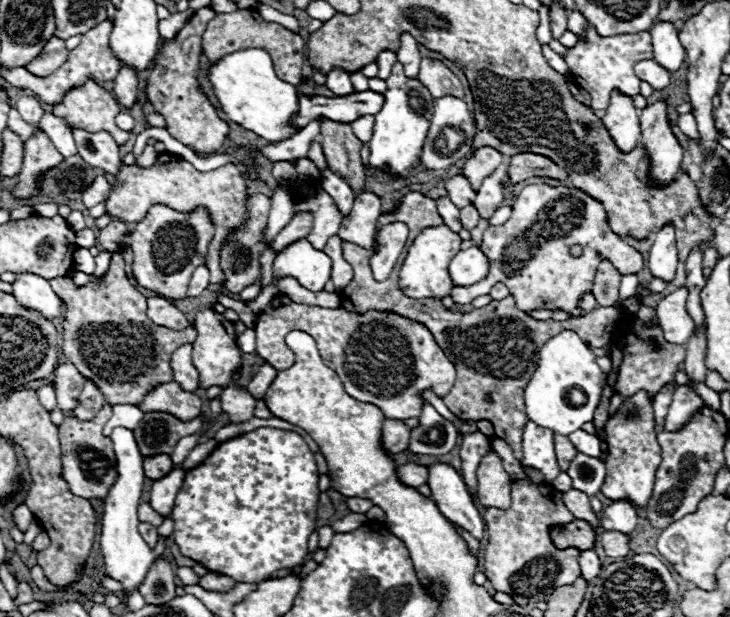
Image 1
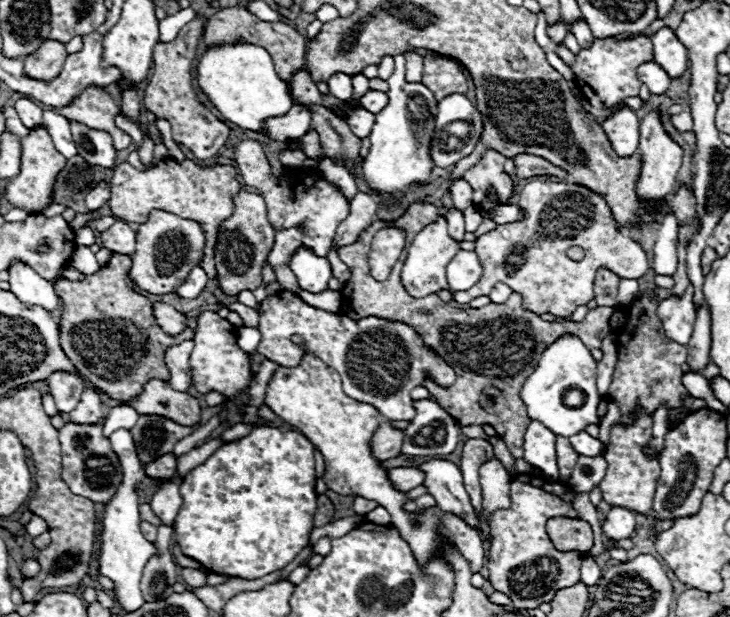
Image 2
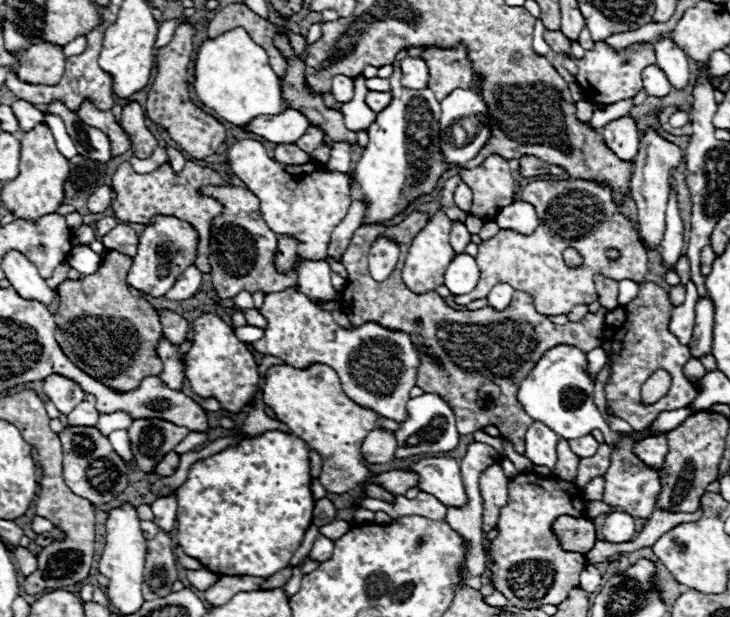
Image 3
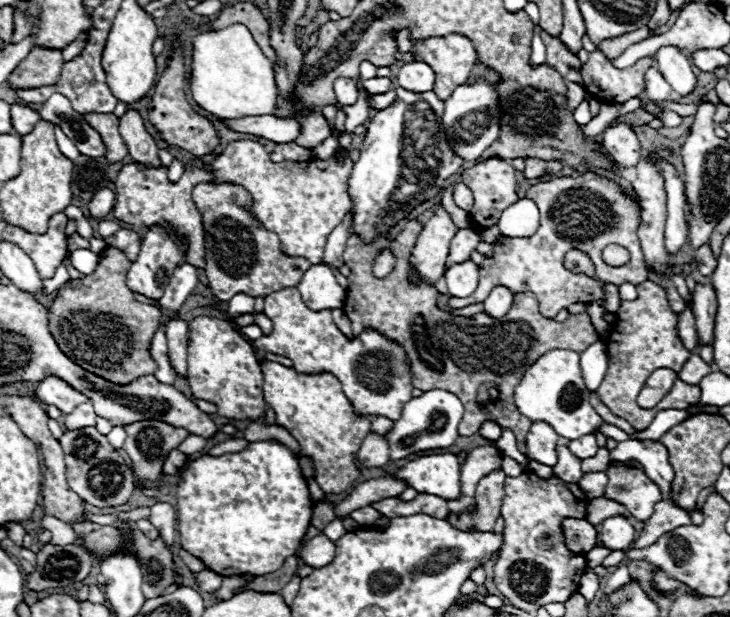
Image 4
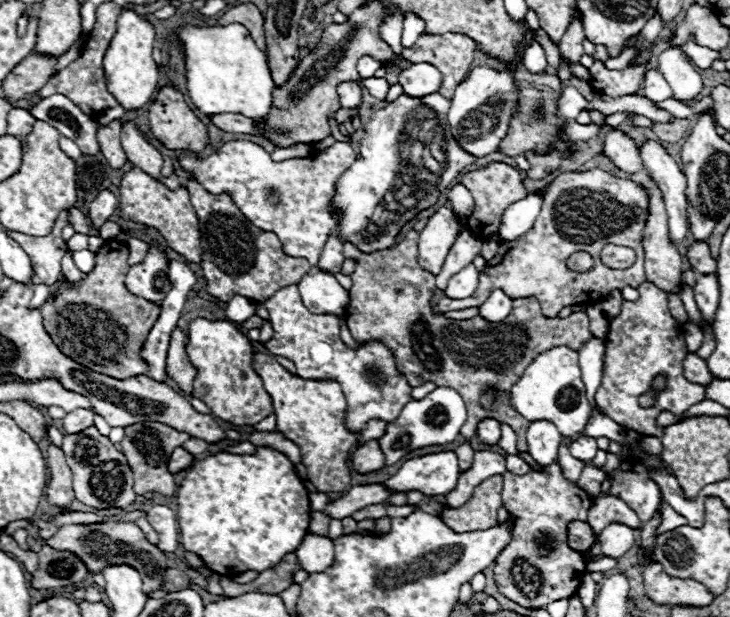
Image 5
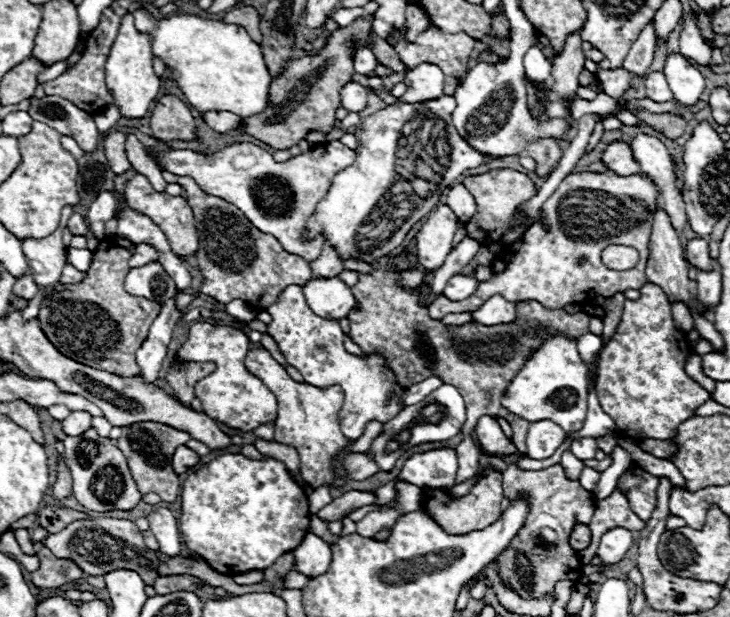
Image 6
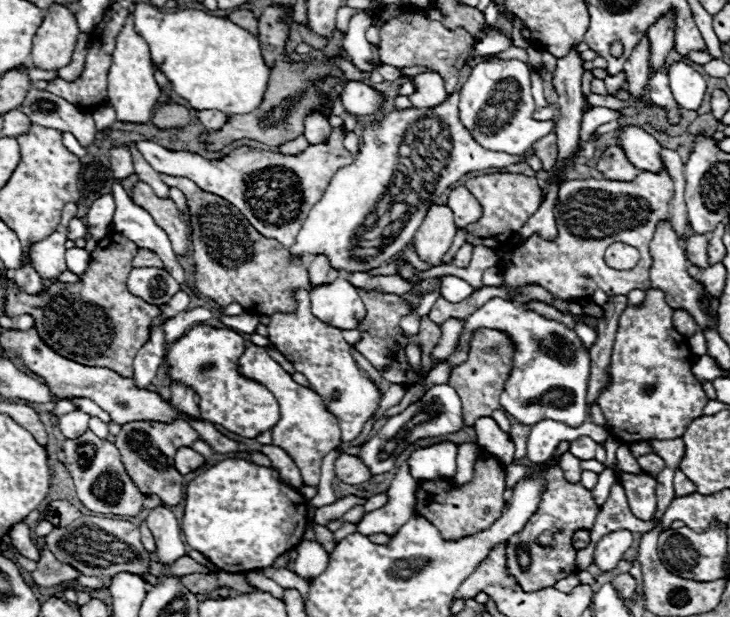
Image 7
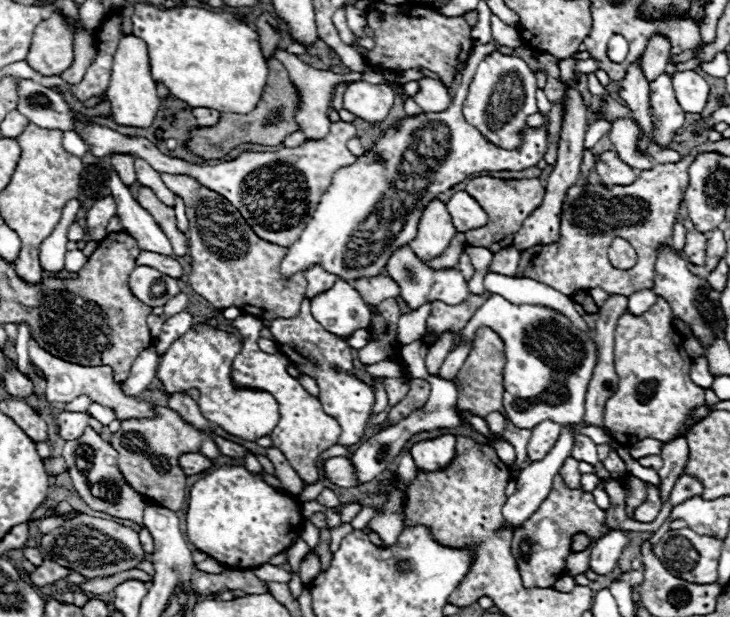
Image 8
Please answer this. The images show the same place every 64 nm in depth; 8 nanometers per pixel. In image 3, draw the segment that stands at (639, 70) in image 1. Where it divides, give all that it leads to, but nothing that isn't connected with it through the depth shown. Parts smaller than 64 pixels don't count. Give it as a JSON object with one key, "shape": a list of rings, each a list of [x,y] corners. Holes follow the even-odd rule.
{"shape":[[[646,66],[642,70],[642,80],[644,80],[644,90],[648,96],[656,96],[656,98],[664,98],[670,94],[672,86],[666,78],[666,74],[658,68],[658,66]]]}

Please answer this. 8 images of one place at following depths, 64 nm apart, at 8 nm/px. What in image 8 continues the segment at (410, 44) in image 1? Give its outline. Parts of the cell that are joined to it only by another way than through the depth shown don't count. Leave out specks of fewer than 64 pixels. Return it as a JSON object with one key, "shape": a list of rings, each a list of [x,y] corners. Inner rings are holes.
{"shape":[[[422,78],[418,84],[420,84],[420,90],[414,96],[414,102],[424,112],[444,112],[450,106],[452,98],[448,94],[448,88],[442,82],[434,78]]]}

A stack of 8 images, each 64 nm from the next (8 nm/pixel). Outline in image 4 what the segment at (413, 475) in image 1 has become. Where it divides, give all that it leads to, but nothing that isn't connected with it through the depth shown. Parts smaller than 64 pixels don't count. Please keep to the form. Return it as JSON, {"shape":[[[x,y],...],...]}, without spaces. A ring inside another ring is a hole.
{"shape":[[[392,476],[368,480],[368,482],[364,482],[364,484],[358,484],[340,504],[336,504],[336,506],[334,506],[334,514],[336,514],[338,518],[348,516],[350,512],[354,512],[354,510],[358,510],[358,508],[370,506],[370,504],[380,502],[380,500],[384,500],[384,498],[398,496],[398,494],[404,492],[406,488],[408,488],[406,482],[396,480],[396,478],[392,478]]]}

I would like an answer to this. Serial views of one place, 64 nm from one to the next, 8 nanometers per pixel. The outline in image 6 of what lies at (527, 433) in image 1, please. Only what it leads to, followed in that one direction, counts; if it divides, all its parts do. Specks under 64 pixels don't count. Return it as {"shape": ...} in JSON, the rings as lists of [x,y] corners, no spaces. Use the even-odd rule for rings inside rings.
{"shape":[[[538,420],[530,424],[528,436],[526,436],[526,456],[534,460],[550,458],[556,448],[570,436],[570,432],[562,430],[562,426],[554,424],[552,420]]]}

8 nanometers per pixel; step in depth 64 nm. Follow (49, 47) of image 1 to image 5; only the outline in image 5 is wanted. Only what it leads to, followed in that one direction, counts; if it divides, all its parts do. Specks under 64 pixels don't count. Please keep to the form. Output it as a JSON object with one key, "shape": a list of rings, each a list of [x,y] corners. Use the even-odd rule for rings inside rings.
{"shape":[[[30,54],[22,64],[18,64],[6,80],[2,80],[4,98],[8,102],[26,98],[34,92],[38,92],[50,78],[56,66],[56,58],[42,56],[42,54]]]}

